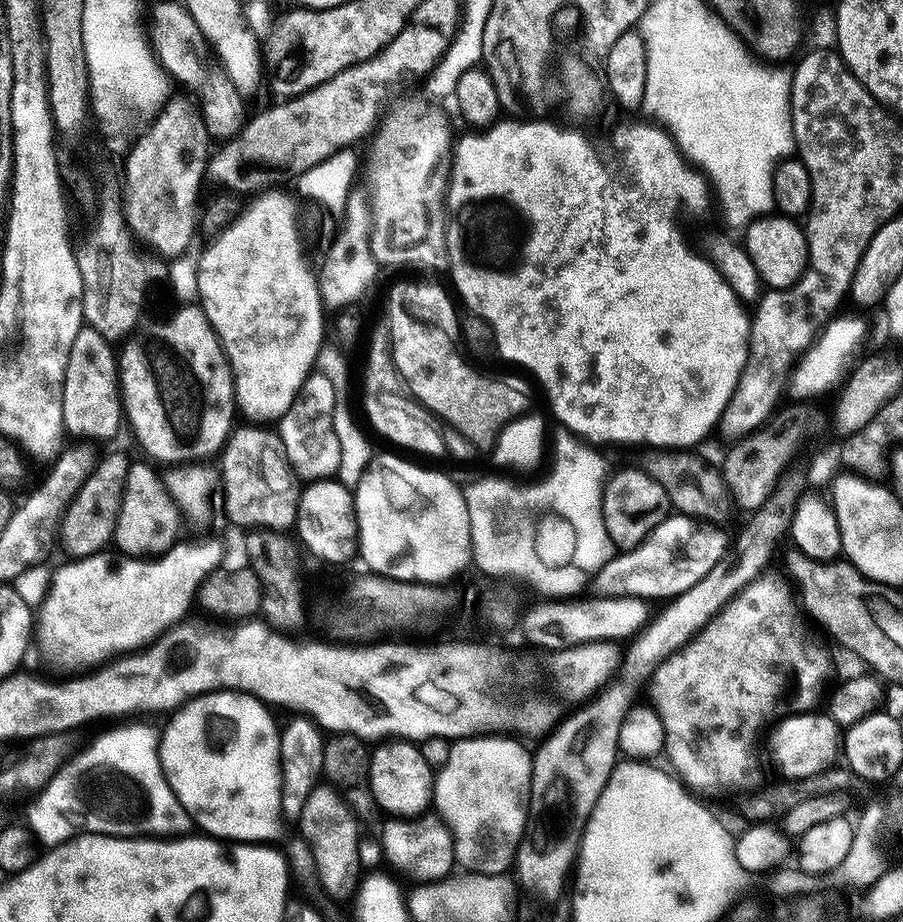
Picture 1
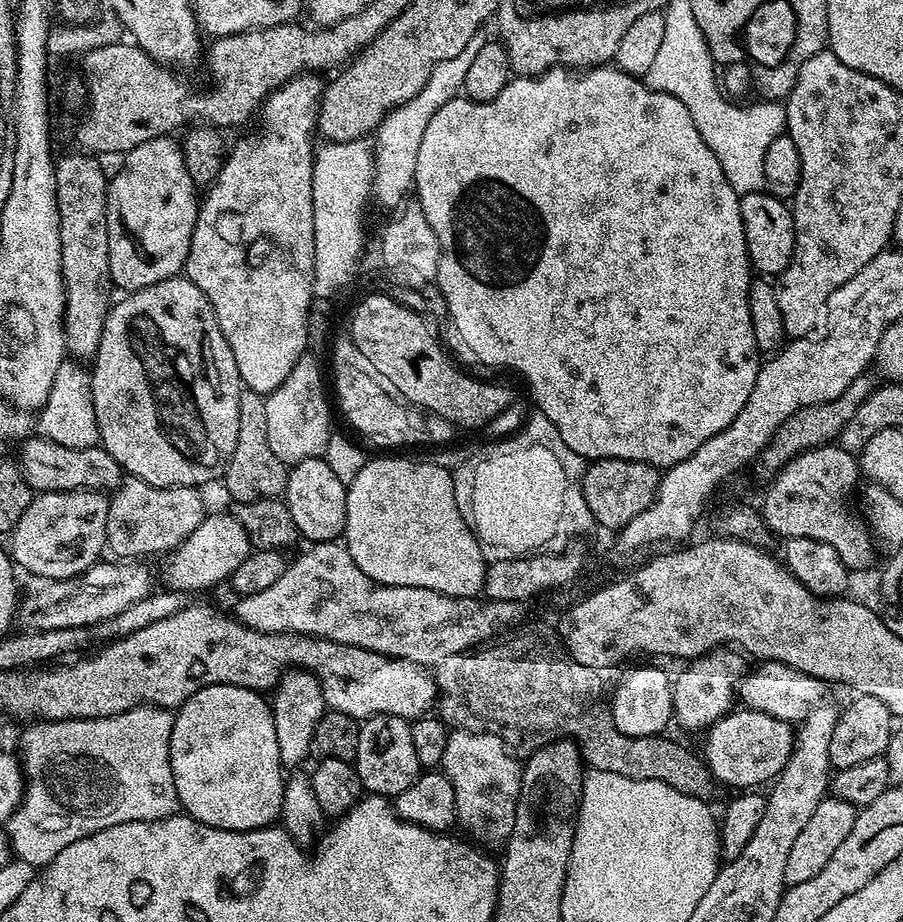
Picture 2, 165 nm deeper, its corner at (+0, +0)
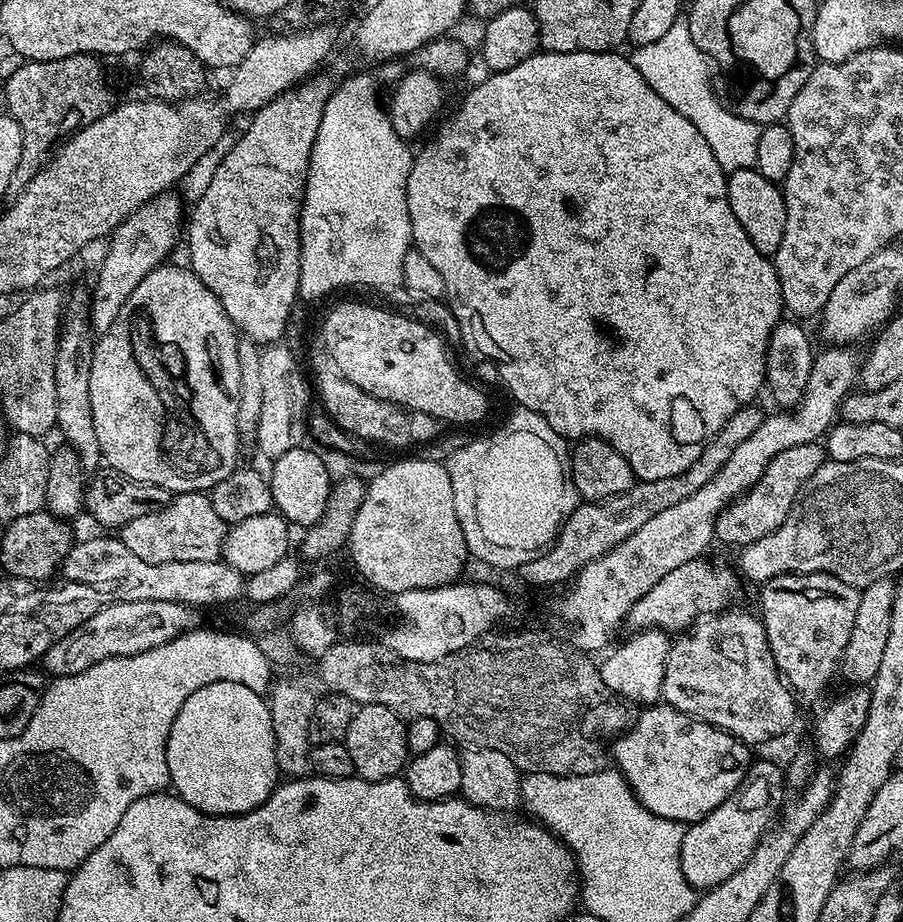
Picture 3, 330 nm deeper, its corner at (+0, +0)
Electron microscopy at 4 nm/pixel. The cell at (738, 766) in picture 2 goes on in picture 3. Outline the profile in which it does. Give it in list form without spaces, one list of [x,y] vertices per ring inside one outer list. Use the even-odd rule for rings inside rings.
[[[657,702],[645,707],[636,724],[615,738],[610,756],[616,759],[615,767],[644,808],[687,826],[713,812],[744,783],[754,760],[748,748],[737,736]]]

